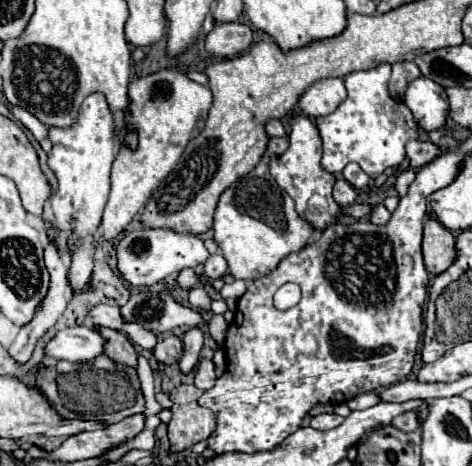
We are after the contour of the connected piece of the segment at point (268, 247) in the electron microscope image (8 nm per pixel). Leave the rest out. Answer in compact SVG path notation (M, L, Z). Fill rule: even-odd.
M270 138L266 154L254 168L254 174L250 172L220 196L214 214L214 240L218 242L234 278L256 280L270 274L282 258L302 250L314 234L314 228L296 214L292 198L276 184L268 172L270 158L284 154L286 146L286 138Z

